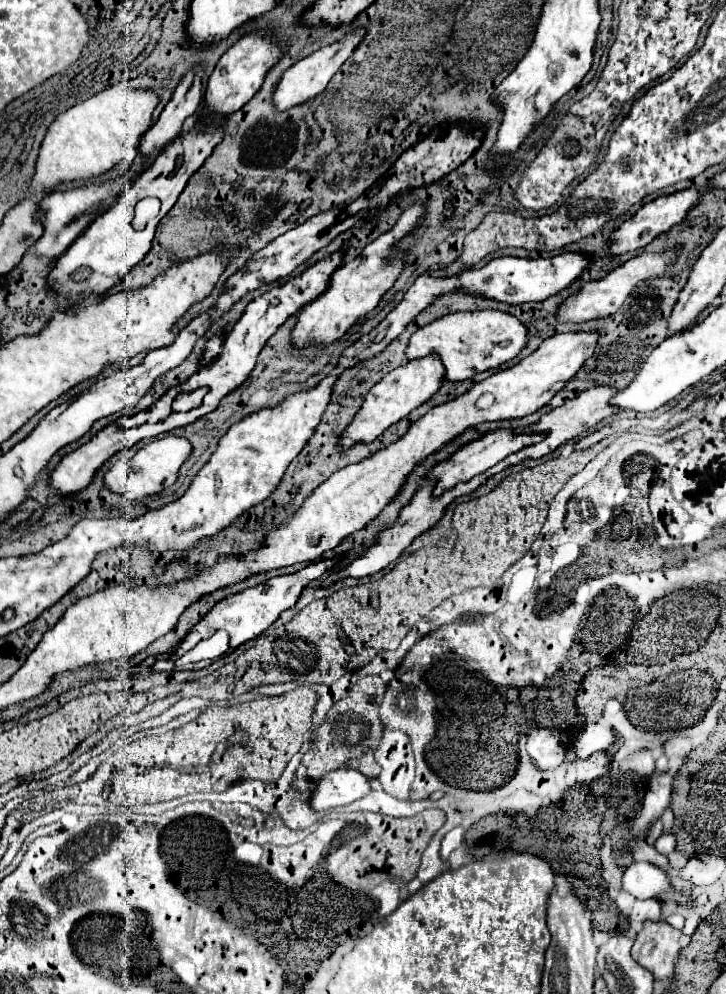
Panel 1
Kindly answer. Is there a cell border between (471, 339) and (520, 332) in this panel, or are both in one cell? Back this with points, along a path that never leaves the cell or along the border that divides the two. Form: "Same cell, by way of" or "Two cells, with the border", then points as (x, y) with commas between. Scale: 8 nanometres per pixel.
Same cell, by way of (485, 339)

